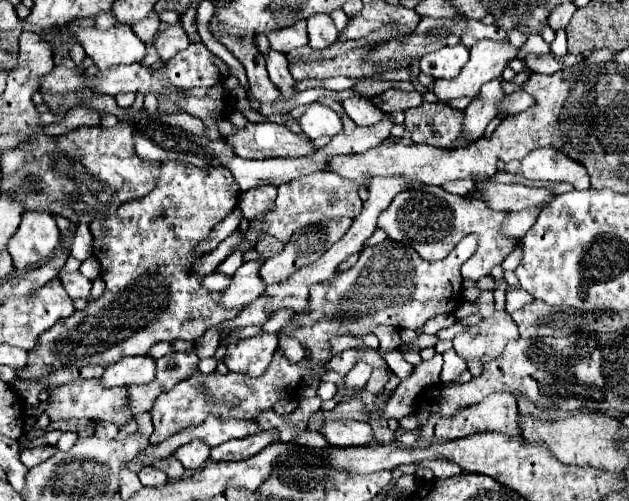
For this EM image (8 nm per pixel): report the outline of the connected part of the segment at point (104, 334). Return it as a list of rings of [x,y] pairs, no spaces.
[[[176,160],[164,162],[164,164],[162,164],[162,174],[160,174],[160,178],[158,178],[158,184],[156,184],[156,188],[154,188],[148,196],[138,198],[138,200],[130,200],[130,202],[122,204],[114,216],[110,216],[110,218],[106,218],[106,220],[102,220],[102,222],[94,220],[94,222],[90,224],[90,232],[92,232],[92,236],[94,236],[94,256],[96,256],[96,260],[98,260],[100,266],[102,266],[100,276],[102,276],[102,280],[104,280],[104,284],[106,284],[104,294],[102,294],[98,300],[88,300],[88,304],[86,304],[84,310],[76,310],[74,316],[70,316],[70,318],[66,318],[66,320],[58,320],[58,324],[54,324],[54,328],[46,330],[44,336],[38,336],[38,344],[28,352],[28,364],[26,364],[26,368],[24,368],[22,372],[16,372],[16,376],[18,376],[18,378],[38,380],[38,378],[42,378],[42,376],[54,372],[54,368],[58,370],[58,368],[82,368],[82,366],[108,366],[108,364],[112,364],[112,362],[116,362],[116,360],[120,360],[120,358],[124,358],[124,356],[138,356],[138,354],[144,356],[144,354],[148,354],[148,350],[150,350],[152,344],[162,342],[162,340],[172,342],[172,340],[176,340],[176,338],[182,338],[182,340],[188,340],[188,342],[190,342],[190,294],[194,294],[194,296],[196,296],[194,300],[198,300],[198,302],[194,302],[194,308],[196,308],[196,304],[198,304],[198,320],[200,320],[200,316],[202,316],[202,318],[210,318],[210,316],[214,314],[214,310],[218,308],[216,302],[210,298],[210,292],[204,290],[204,288],[200,286],[202,278],[198,278],[198,276],[194,276],[194,274],[190,272],[190,264],[198,258],[192,250],[194,250],[196,242],[204,240],[204,238],[210,234],[210,230],[212,230],[218,222],[222,222],[222,220],[236,208],[236,204],[238,204],[238,194],[240,194],[240,192],[238,192],[238,188],[234,188],[234,178],[230,176],[230,170],[224,168],[224,166],[218,166],[218,168],[212,168],[212,170],[202,170],[202,168],[194,168],[194,166],[190,166],[190,164],[182,164],[182,162],[176,162]]]

